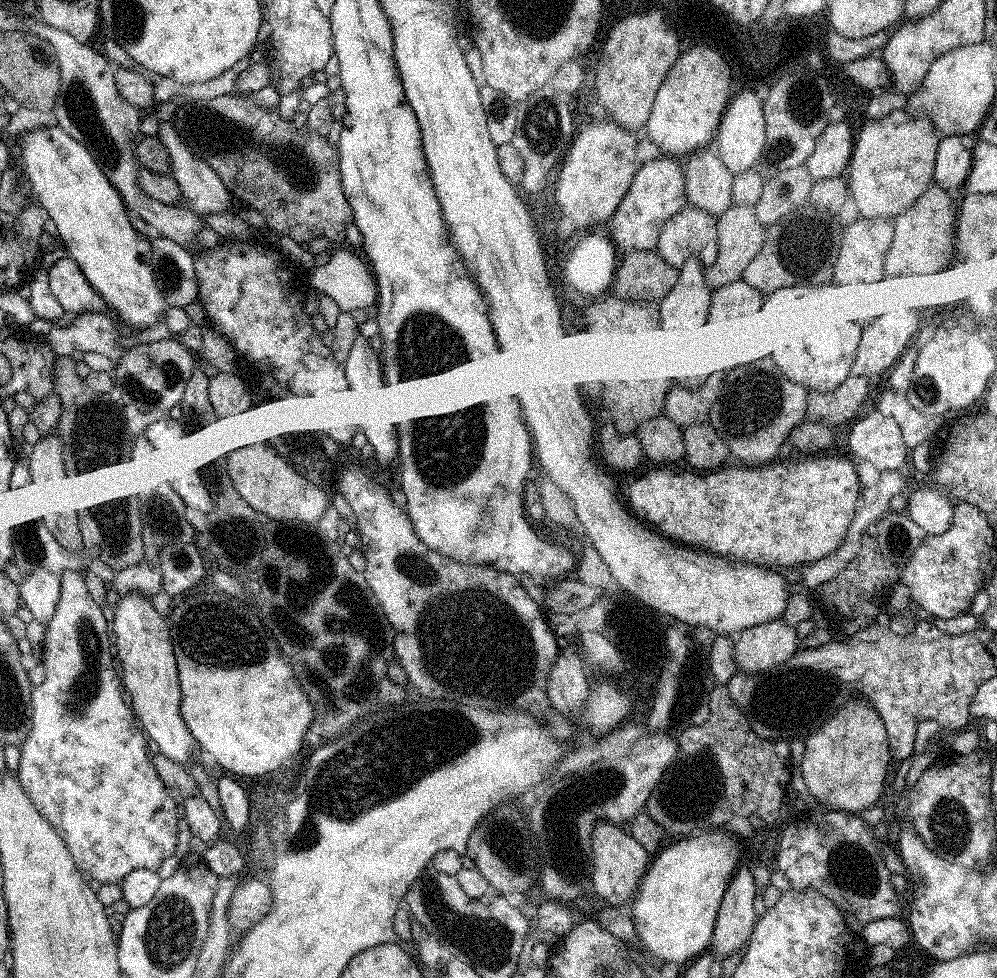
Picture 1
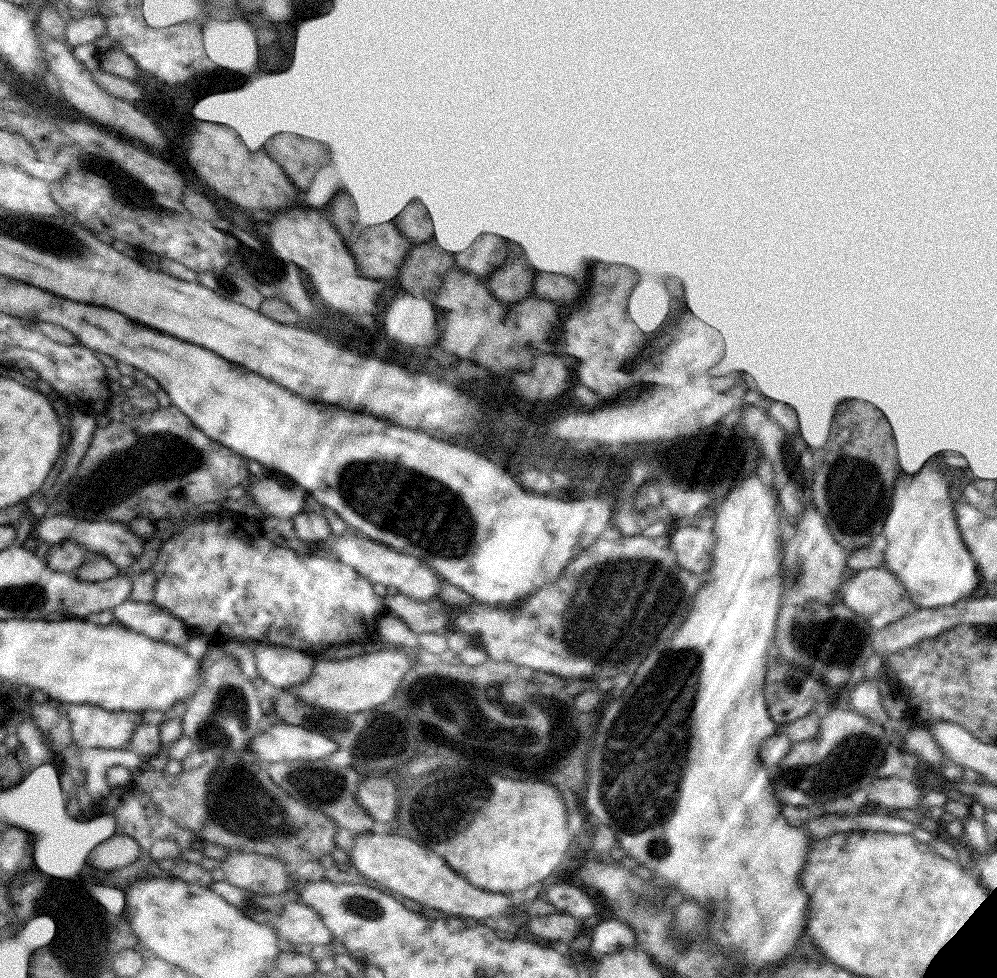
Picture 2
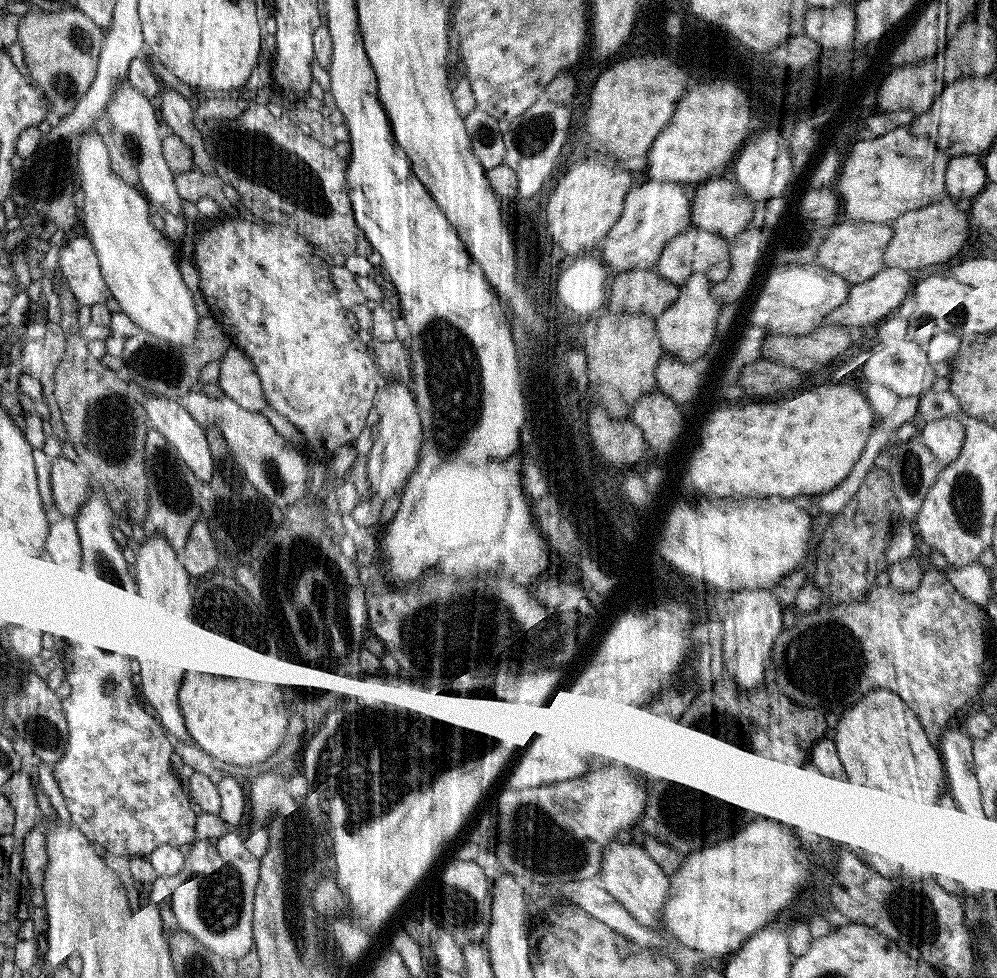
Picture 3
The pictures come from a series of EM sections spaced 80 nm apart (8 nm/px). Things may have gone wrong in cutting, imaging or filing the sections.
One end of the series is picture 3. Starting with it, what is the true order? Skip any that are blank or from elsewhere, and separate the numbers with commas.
3, 2, 1

